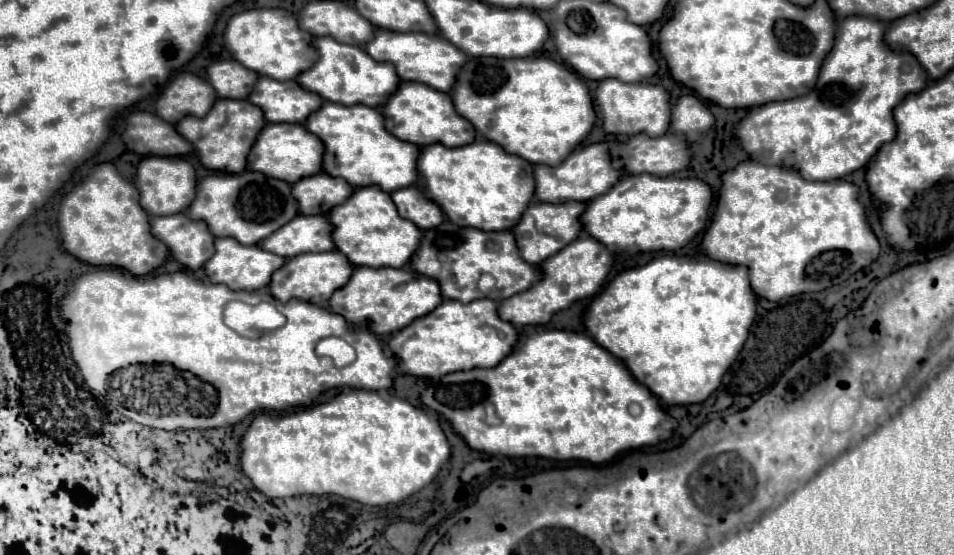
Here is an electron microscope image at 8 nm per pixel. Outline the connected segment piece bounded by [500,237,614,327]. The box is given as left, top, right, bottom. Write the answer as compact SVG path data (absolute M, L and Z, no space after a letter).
M578 237L576 241L572 241L562 251L558 251L556 255L552 255L542 263L544 269L542 281L534 283L530 289L500 303L500 317L518 327L548 323L556 311L566 309L580 299L594 297L600 291L608 271L612 269L612 263L614 263L614 253L606 249L606 273L604 273L604 245L592 237Z

